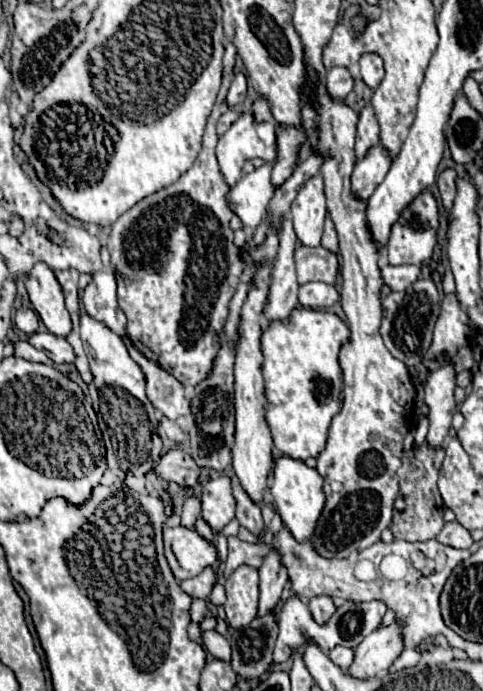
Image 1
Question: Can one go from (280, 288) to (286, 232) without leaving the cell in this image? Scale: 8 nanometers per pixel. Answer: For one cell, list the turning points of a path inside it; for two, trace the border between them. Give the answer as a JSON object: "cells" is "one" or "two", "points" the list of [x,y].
{"cells":"one","points":[[282,261]]}

